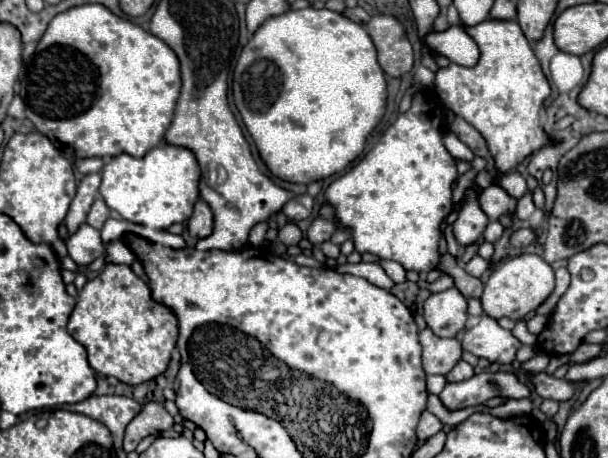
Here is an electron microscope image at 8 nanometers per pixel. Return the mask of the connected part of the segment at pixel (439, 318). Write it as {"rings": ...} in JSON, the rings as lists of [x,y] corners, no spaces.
{"rings":[[[451,287],[423,303],[423,317],[437,337],[457,337],[463,331],[467,321],[467,299],[463,299],[459,289]]]}

